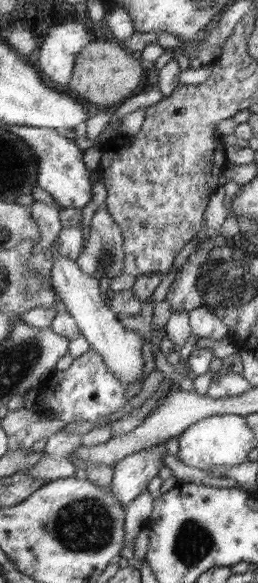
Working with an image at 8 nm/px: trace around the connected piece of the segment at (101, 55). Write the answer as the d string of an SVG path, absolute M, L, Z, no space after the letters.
M97 39L91 42L77 56L74 77L71 78L71 90L97 108L115 107L121 100L129 99L141 84L143 66L139 64L139 60L135 60L135 55L127 54L121 44L115 44L114 39Z

